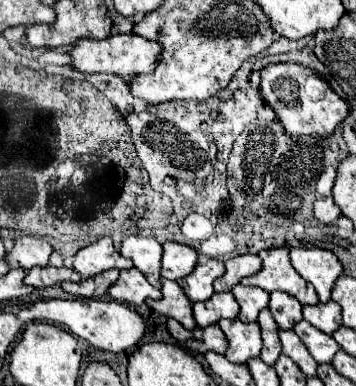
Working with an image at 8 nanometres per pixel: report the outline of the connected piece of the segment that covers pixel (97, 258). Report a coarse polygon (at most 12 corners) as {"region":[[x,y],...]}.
{"region":[[111,238],[81,248],[73,268],[91,278],[111,268],[131,268]]}

